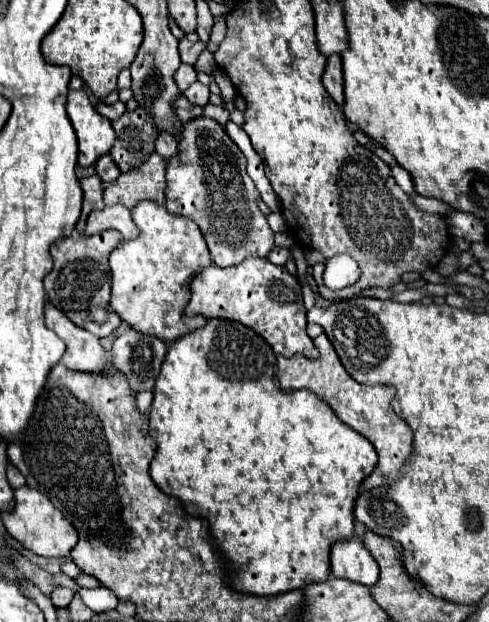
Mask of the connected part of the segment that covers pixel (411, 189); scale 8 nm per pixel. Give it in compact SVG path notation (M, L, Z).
M393 166L393 168L391 168L391 172L393 172L395 182L403 188L403 192L405 192L405 194L409 194L411 198L415 198L415 196L417 196L417 192L415 192L415 186L413 186L411 176L409 176L401 166Z

